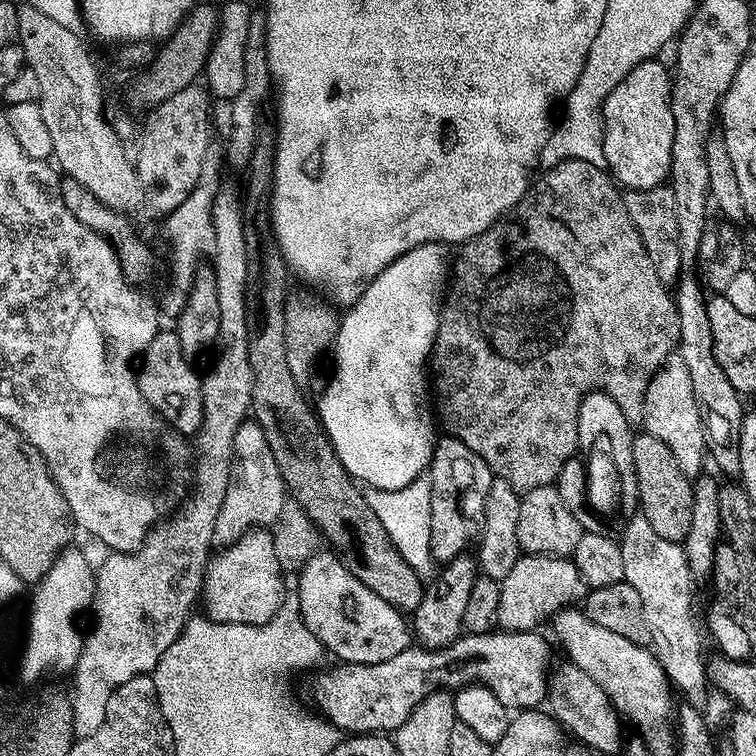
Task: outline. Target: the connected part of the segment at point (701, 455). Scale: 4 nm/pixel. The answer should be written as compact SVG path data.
M678 354L668 357L646 390L642 428L670 446L682 474L695 478L705 471L704 423L698 410L698 398L694 398L694 382L690 382L690 370L686 370L686 362Z

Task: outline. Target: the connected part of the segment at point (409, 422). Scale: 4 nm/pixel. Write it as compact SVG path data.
M423 244L418 246L414 250L410 250L406 254L402 254L396 259L390 266L386 266L386 270L382 270L382 274L378 274L370 282L370 286L360 295L360 299L356 301L355 304L351 305L347 309L348 313L343 313L342 319L340 321L340 329L336 332L336 339L334 341L334 353L336 352L336 369L332 372L332 381L328 385L325 383L323 385L324 393L320 396L320 408L318 404L318 415L320 417L320 424L324 427L324 433L328 435L328 440L332 444L332 448L338 454L338 458L342 462L342 466L345 470L352 475L352 479L359 482L361 485L367 486L369 489L377 488L378 490L402 490L402 486L410 486L410 482L421 479L429 471L430 465L432 463L432 451L436 449L436 442L438 439L438 424L434 419L434 408L430 403L430 357L432 354L432 347L436 341L436 335L438 334L438 322L440 321L440 310L442 307L442 297L446 292L446 285L450 280L450 248L447 244Z

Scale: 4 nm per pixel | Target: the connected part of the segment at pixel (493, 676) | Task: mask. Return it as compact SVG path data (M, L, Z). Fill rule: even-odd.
M496 630L482 635L462 634L446 648L428 649L423 646L409 646L393 658L380 663L339 663L322 673L314 694L320 704L323 717L346 734L382 734L395 732L410 718L410 714L432 692L457 691L472 683L481 683L489 688L508 711L531 711L541 707L548 695L550 679L550 648L540 632L505 632Z

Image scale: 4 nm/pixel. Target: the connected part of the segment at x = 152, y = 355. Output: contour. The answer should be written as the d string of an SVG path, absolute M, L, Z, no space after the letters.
M162 330L150 342L150 346L138 364L136 381L142 390L142 398L167 422L168 427L180 432L185 438L195 437L202 426L204 407L202 406L201 373L195 372L193 361L182 354L175 331Z

